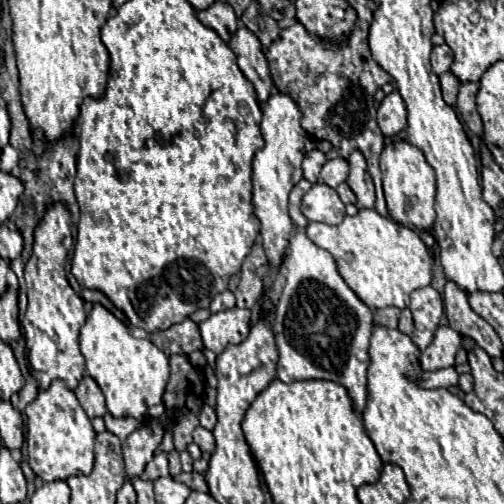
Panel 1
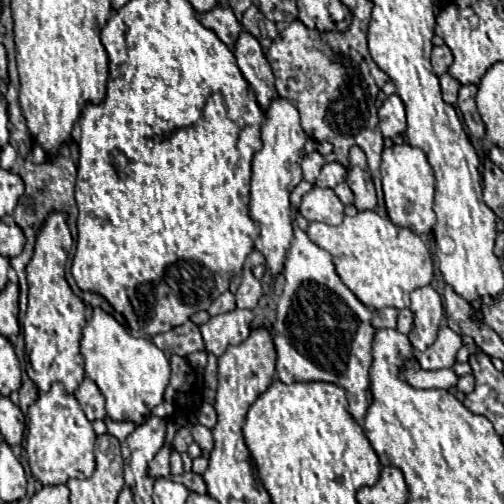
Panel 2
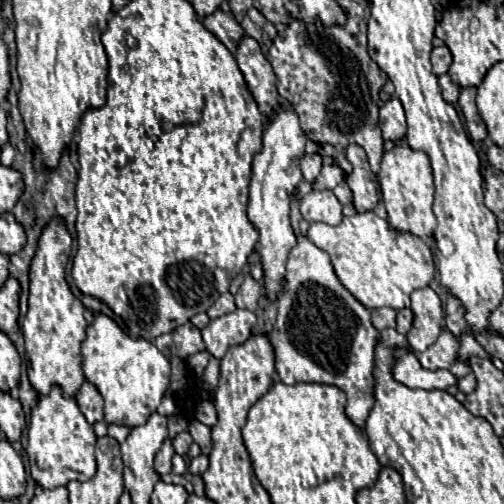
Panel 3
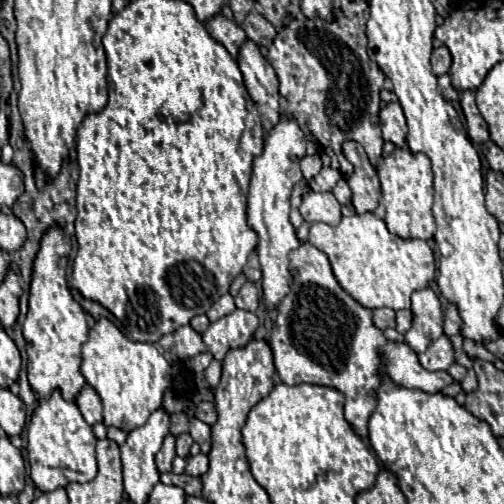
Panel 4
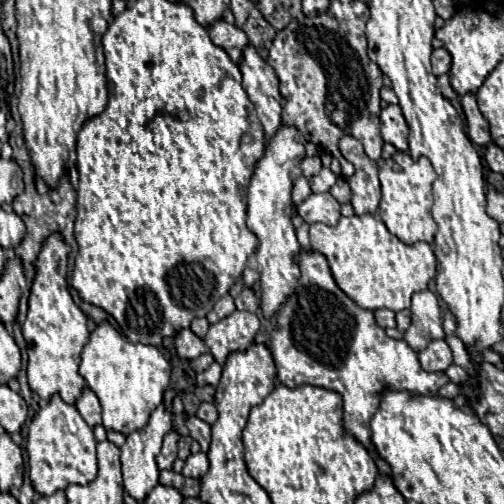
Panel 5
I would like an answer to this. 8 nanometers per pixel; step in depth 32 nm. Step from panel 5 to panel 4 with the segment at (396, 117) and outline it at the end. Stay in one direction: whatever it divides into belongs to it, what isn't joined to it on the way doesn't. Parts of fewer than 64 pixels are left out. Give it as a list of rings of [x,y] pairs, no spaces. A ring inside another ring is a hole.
[[[398,102],[386,104],[380,110],[380,128],[382,128],[382,138],[386,142],[392,142],[396,148],[406,148],[408,128],[406,128],[406,118]]]

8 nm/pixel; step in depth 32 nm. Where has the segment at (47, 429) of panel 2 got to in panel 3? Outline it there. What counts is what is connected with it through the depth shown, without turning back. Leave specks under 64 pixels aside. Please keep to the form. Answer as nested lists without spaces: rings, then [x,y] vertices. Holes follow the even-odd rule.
[[[54,386],[52,392],[40,398],[38,404],[32,408],[26,454],[30,460],[30,474],[40,488],[52,490],[58,486],[66,486],[72,480],[90,480],[96,474],[94,446],[96,434],[92,426],[84,420],[84,414],[80,412],[76,400],[64,398],[58,386]]]

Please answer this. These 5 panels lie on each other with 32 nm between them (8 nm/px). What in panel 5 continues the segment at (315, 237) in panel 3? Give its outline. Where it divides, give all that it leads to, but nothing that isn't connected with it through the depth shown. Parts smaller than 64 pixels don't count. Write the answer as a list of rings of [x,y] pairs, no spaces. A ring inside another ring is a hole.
[[[372,214],[350,218],[342,216],[334,228],[312,224],[310,244],[316,252],[326,256],[338,288],[364,310],[388,308],[398,312],[409,309],[412,294],[426,290],[428,282],[436,274],[436,256],[428,244],[406,246],[380,218]]]

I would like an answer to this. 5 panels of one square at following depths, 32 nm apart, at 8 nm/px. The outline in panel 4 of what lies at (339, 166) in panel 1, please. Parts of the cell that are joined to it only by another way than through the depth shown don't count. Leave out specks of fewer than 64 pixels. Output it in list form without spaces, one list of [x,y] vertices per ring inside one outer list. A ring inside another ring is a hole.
[[[322,168],[320,174],[314,178],[314,182],[310,182],[310,188],[314,192],[320,192],[320,190],[332,190],[334,184],[340,180],[340,172],[338,170],[332,170],[332,168]]]

